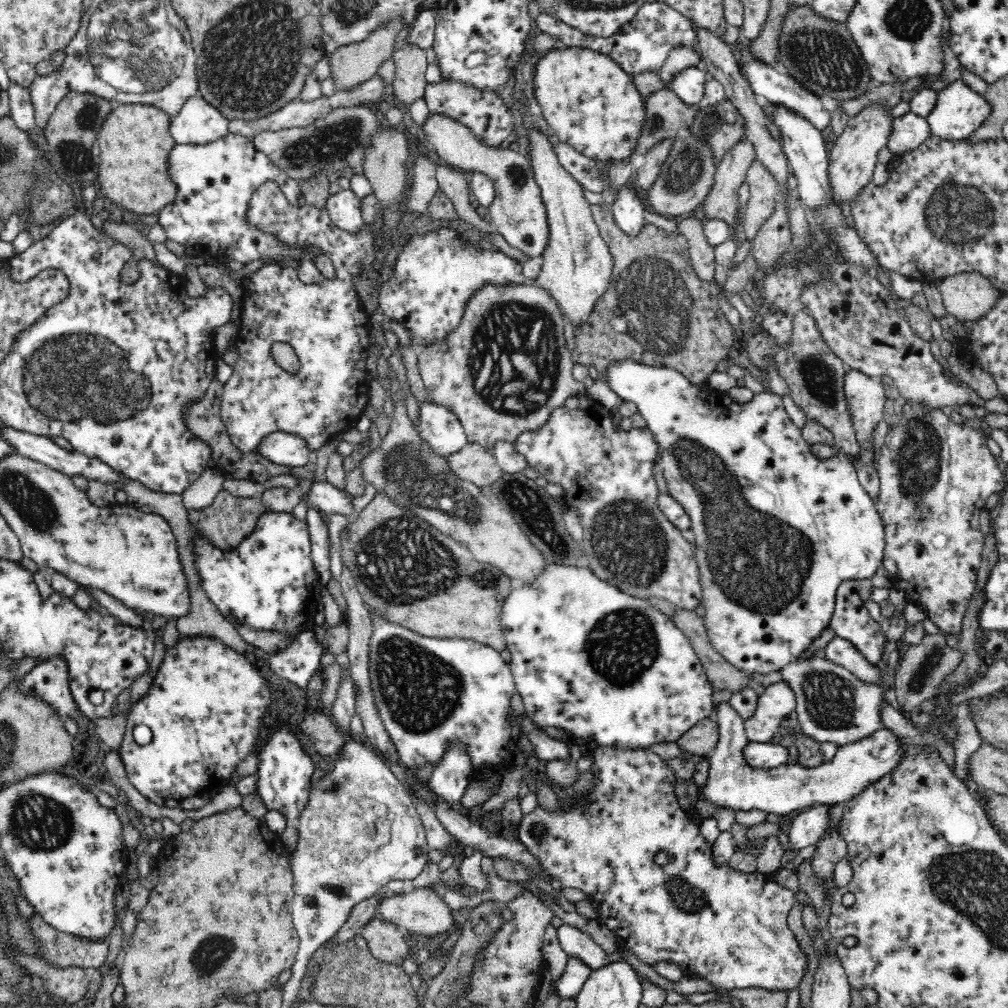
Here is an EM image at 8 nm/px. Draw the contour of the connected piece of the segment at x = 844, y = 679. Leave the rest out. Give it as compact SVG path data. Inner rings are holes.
M826 658L801 659L788 664L784 670L774 674L749 675L750 686L770 686L778 681L788 681L796 695L796 711L799 726L804 734L818 742L834 742L845 746L866 738L868 734L882 729L878 707L885 697L885 688L862 684L845 668L830 662Z

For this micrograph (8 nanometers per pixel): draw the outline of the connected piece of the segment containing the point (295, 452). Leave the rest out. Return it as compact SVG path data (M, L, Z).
M273 432L267 434L254 452L276 466L302 467L308 464L309 450L306 443L295 434Z

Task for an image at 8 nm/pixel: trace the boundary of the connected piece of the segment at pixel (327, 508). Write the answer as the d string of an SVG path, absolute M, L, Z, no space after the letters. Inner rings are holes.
M314 481L309 492L309 500L318 506L322 513L336 514L340 518L349 518L354 514L354 498L346 489L338 488L328 481Z

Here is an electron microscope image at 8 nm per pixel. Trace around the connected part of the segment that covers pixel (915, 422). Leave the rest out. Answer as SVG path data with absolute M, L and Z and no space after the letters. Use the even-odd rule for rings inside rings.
M905 401L904 412L900 422L892 427L886 436L886 440L881 446L877 457L877 471L880 475L880 495L878 496L877 512L882 518L884 529L884 552L883 552L883 566L889 574L892 586L899 591L903 591L908 602L920 607L938 628L940 636L948 636L951 634L960 640L962 636L962 624L964 624L964 616L966 610L970 606L970 600L974 596L974 590L978 586L978 572L981 566L982 553L985 545L985 536L980 531L980 524L978 520L982 511L985 510L985 502L988 500L990 494L1000 494L1004 491L1006 485L1004 483L1004 468L997 458L996 450L986 444L986 440L982 437L979 430L970 429L959 424L952 423L949 417L944 415L939 409L930 407L926 403L920 401ZM920 506L928 511L928 516L923 516L923 510Z

